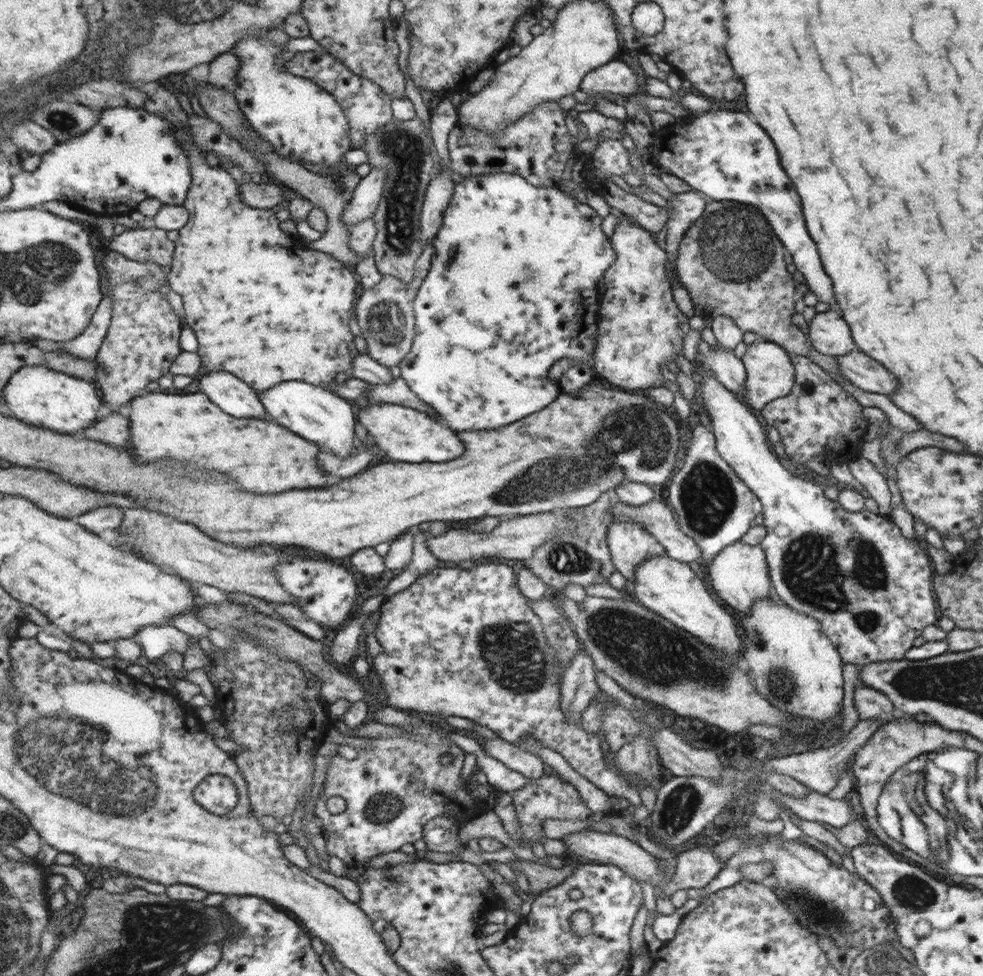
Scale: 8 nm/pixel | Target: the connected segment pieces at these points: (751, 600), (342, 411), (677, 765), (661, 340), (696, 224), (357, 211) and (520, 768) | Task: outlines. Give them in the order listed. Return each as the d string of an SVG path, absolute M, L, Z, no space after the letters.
M736 541L728 543L722 550L711 558L708 565L708 576L712 580L712 587L724 602L748 614L754 607L755 600L776 599L767 565L766 552L760 545L751 545L747 542Z
M289 381L268 392L260 392L262 402L271 416L280 424L292 429L312 443L317 443L332 455L347 458L356 451L354 446L354 410L348 399L331 388L320 387L304 381Z
M660 727L653 732L651 736L659 756L662 766L671 770L676 777L703 776L708 780L720 780L719 772L723 767L720 761L720 751L692 748L680 735L672 731L669 727Z
M622 219L615 227L612 244L617 254L616 263L605 276L606 291L602 300L602 318L600 318L600 334L596 344L596 354L593 365L594 373L610 385L623 388L624 391L642 390L645 388L664 387L662 368L675 362L677 356L684 355L682 347L684 337L690 332L688 318L678 310L670 284L666 280L666 252L656 246L650 234L636 223Z
M708 200L702 216L693 222L679 242L675 269L695 306L710 312L713 318L730 317L744 333L755 333L763 340L780 344L792 354L808 357L812 346L806 342L806 334L792 324L796 284L786 270L784 247L758 207L733 200Z
M376 167L361 178L345 212L345 221L348 223L349 230L353 224L375 214L375 210L379 206L379 199L384 194L385 182L387 182L387 170Z
M502 738L488 739L485 744L486 754L499 760L508 768L523 774L526 778L540 779L544 776L544 763L539 756L522 750L514 743Z

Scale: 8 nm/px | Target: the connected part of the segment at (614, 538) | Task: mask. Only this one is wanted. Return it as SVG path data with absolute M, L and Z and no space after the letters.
M614 521L607 528L607 543L608 548L612 552L612 560L614 562L615 570L620 572L626 580L634 582L635 570L643 560L650 557L664 555L666 549L663 544L660 544L655 537L645 528L644 525L636 521Z

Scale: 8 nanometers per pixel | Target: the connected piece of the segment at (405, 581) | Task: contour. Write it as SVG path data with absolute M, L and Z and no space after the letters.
M419 530L414 535L411 561L407 565L406 570L388 582L384 593L386 597L410 588L416 579L419 579L422 575L428 574L432 569L436 569L442 565L427 549L427 544L425 543L427 538L428 534Z

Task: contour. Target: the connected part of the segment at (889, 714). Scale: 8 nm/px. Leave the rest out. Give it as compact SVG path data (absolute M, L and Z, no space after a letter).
M862 683L856 686L853 699L860 721L880 719L887 723L898 716L898 711L893 706L893 702L885 694Z

